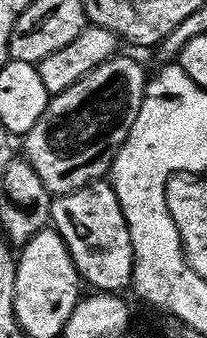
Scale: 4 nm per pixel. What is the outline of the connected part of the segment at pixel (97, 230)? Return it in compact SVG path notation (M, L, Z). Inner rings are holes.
M101 178L65 196L56 196L51 204L51 223L64 240L85 285L93 284L93 289L115 293L131 285L134 250L130 246L130 230L107 179Z

